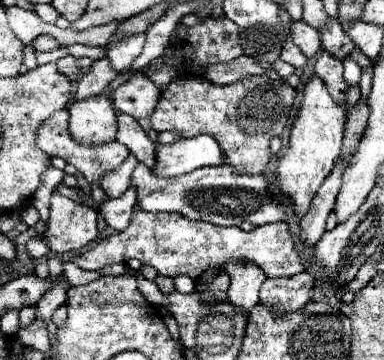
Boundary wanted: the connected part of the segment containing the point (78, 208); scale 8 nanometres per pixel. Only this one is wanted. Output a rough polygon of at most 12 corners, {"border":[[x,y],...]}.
{"border":[[54,193],[44,241],[56,255],[98,237],[98,213]]}

